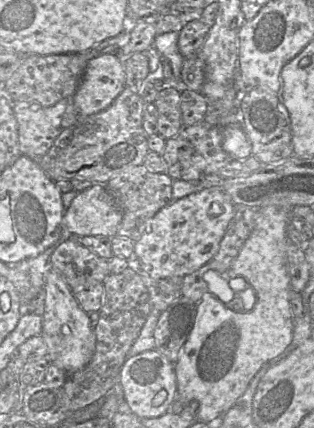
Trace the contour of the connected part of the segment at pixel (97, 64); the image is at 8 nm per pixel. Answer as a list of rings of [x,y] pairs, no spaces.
[[[100,54],[89,60],[72,102],[80,116],[108,108],[126,87],[125,71],[116,54]]]

